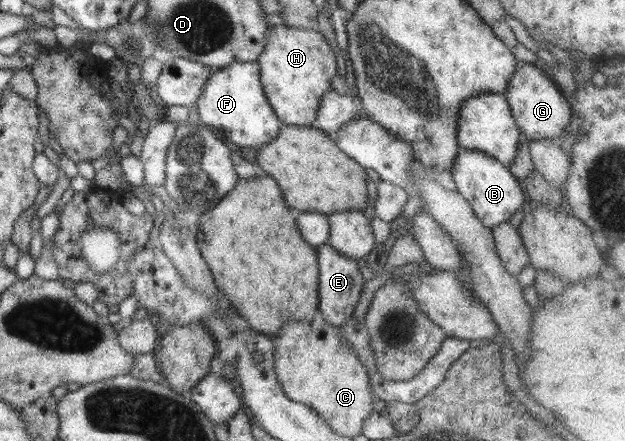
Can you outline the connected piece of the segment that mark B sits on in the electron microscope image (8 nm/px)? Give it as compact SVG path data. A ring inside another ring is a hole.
M460 149L454 164L450 167L450 172L456 184L455 192L470 204L478 221L488 228L508 222L524 202L524 195L517 179L514 179L508 168L492 157L473 150Z

